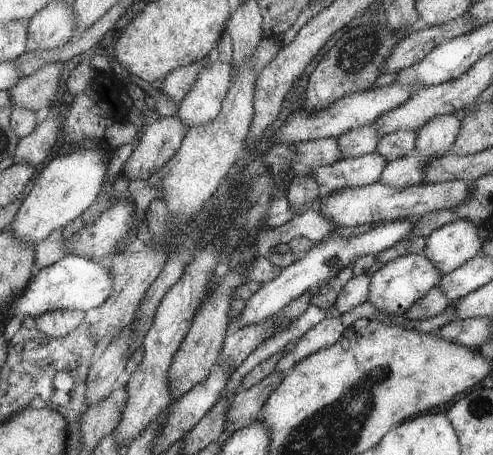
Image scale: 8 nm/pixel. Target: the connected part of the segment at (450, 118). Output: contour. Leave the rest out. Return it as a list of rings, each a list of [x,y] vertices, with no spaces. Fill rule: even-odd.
[[[454,114],[434,118],[416,132],[415,151],[436,158],[450,154],[460,127],[461,120]]]

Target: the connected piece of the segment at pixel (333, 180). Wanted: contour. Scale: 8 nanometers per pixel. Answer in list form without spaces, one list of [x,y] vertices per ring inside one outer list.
[[[368,153],[351,159],[338,159],[331,165],[307,170],[322,191],[337,191],[346,186],[361,187],[379,180],[388,160],[378,153]]]

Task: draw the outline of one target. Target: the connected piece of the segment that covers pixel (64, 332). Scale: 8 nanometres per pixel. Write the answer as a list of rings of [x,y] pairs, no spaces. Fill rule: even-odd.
[[[55,310],[35,318],[37,329],[52,338],[64,338],[82,325],[86,313],[79,310]]]

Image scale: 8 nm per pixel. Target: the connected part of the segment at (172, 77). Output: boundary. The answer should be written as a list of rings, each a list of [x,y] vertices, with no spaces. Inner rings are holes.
[[[206,56],[191,65],[174,69],[162,81],[161,90],[163,93],[170,96],[176,104],[180,104],[193,89],[194,83],[199,78],[199,73],[209,64],[210,59],[211,56]]]

